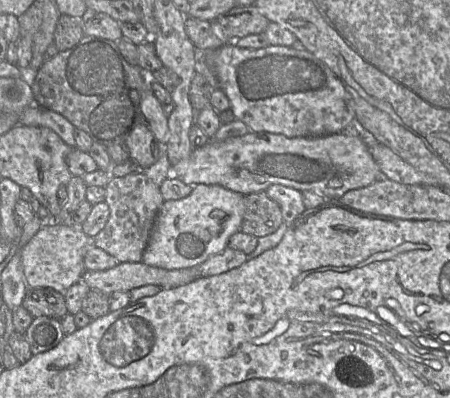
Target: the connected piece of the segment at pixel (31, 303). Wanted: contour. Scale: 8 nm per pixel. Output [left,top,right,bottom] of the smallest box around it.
[22,287,67,319]

